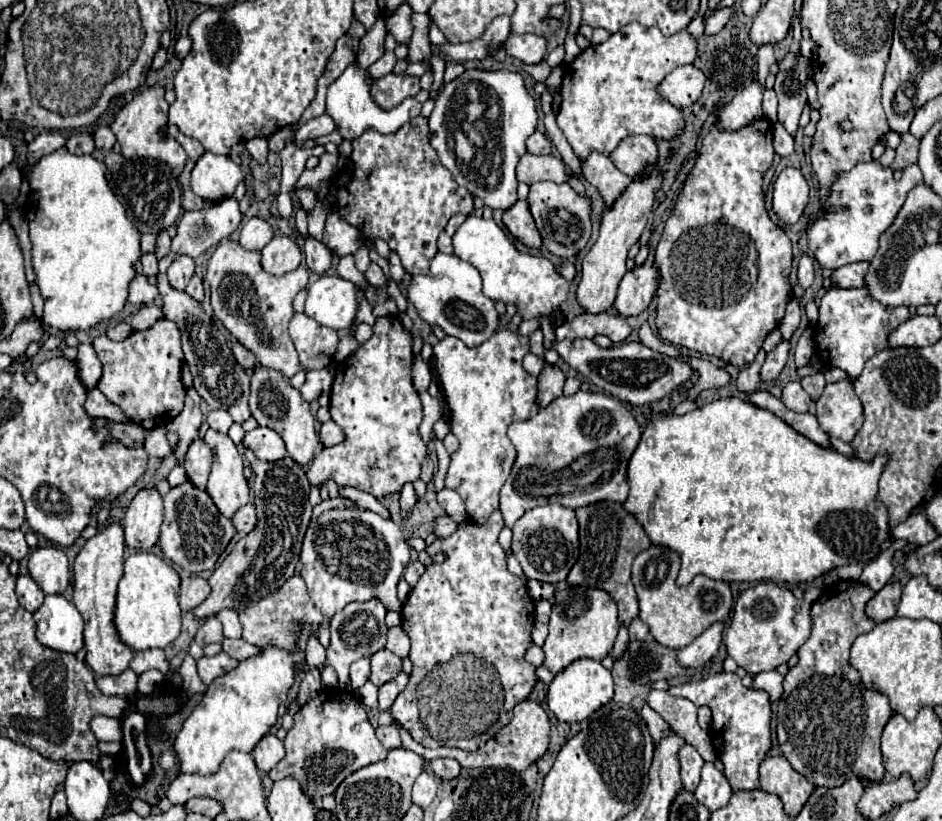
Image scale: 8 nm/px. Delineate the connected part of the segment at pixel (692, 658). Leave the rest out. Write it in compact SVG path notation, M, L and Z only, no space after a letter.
M714 623L702 635L698 635L688 647L680 649L678 651L680 665L698 667L698 665L704 665L706 661L710 661L718 653L722 631L724 631L724 623Z

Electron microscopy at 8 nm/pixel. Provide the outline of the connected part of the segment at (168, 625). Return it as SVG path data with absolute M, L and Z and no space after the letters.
M138 551L124 561L124 575L114 607L114 627L124 645L136 653L152 647L164 649L180 635L182 611L178 607L178 585L178 573L154 553Z

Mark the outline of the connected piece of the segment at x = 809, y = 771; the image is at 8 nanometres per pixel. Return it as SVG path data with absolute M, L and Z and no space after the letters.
M838 581L838 583L834 583L832 587L828 587L828 589L824 589L822 591L822 595L820 595L820 599L816 599L816 603L812 605L812 633L810 633L810 637L808 637L808 641L798 649L798 665L796 667L792 667L788 673L786 673L786 677L784 677L784 695L782 695L782 703L784 705L778 705L778 743L780 743L780 749L782 749L782 753L784 753L784 757L790 761L790 765L798 771L798 773L802 773L810 783L814 783L814 785L824 785L824 787L836 787L836 785L842 785L846 779L850 779L850 777L860 777L862 781L882 781L882 777L884 777L884 763L882 763L882 755L880 755L880 735L882 735L882 729L884 729L884 725L888 723L888 719L894 715L894 711L890 709L890 705L888 705L888 697L886 695L882 695L882 693L878 693L878 691L874 691L874 689L868 689L868 687L864 687L864 685L860 685L860 673L850 665L850 661L848 661L848 657L850 657L850 647L852 647L852 643L854 643L854 639L858 637L858 635L862 635L862 633L868 633L868 631L872 631L874 627L876 627L876 621L874 619L870 619L868 615L866 615L866 605L868 605L868 601L874 597L876 593L868 587L868 585L864 585L864 583L860 583L860 581Z

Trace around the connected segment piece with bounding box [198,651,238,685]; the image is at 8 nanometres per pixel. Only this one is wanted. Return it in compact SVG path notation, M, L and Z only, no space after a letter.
M220 651L214 657L202 657L198 661L198 675L204 681L204 685L210 685L218 675L228 673L230 669L234 669L238 665L236 659L228 657L224 651Z

